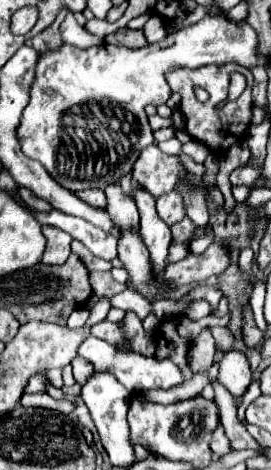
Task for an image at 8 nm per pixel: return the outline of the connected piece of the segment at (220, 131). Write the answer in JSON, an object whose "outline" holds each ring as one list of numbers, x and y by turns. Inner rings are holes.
{"outline":[[226,64,226,66,202,66,202,68,174,68,166,74,166,82,174,92,182,96,180,110,186,118,186,130,192,138,206,142,206,146,218,154,224,154,234,142,246,134,246,128,250,126,252,120,252,86,254,86,254,76,248,68,242,68,238,64],[240,72,246,76,248,84,246,90,240,94,238,100,230,102,228,100,228,84,230,84,230,74],[194,86,202,86,210,92,210,98,206,102,198,102,194,96]]}

